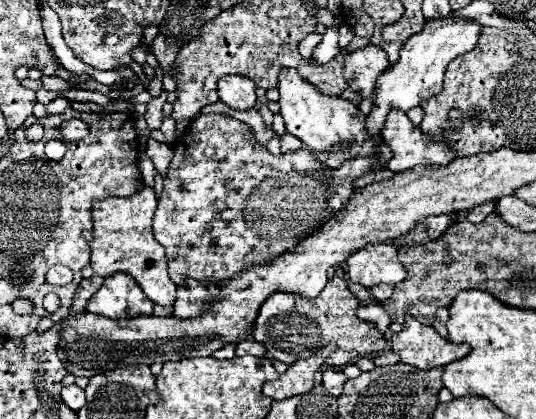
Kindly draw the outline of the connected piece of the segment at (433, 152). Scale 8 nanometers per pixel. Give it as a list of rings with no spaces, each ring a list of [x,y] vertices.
[[[399,109],[389,111],[381,137],[393,151],[393,159],[387,165],[393,173],[409,171],[415,165],[445,165],[455,157],[445,143],[433,143],[427,139]]]

